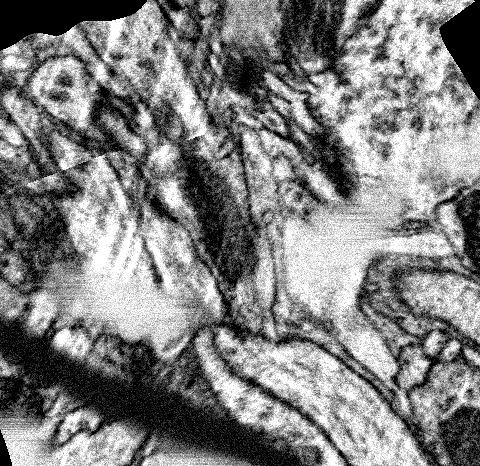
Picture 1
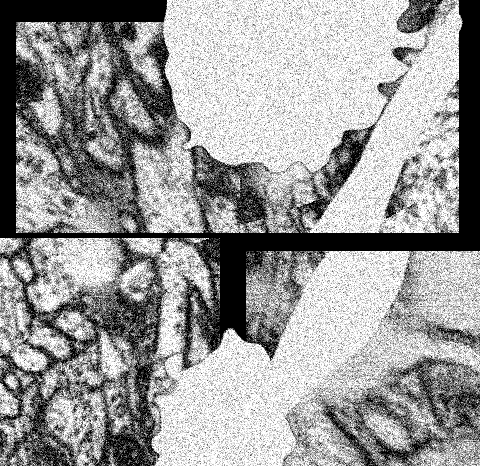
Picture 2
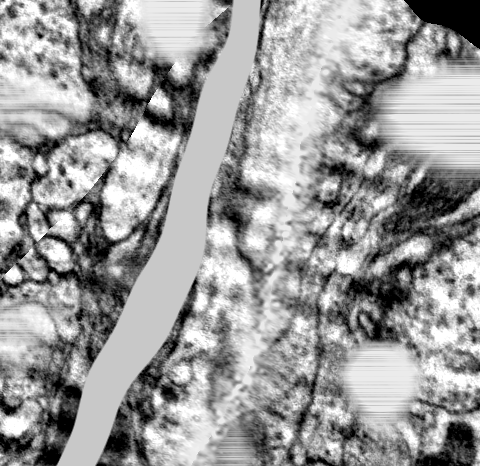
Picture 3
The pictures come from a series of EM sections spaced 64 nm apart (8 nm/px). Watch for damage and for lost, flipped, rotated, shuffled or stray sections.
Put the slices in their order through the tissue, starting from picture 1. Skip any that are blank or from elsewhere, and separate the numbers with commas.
1, 2, 3

